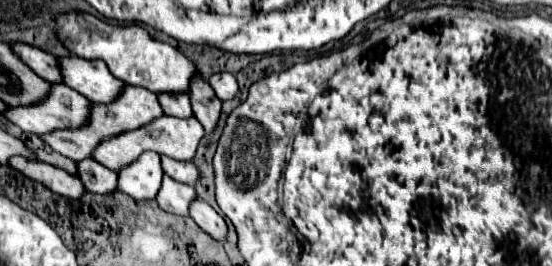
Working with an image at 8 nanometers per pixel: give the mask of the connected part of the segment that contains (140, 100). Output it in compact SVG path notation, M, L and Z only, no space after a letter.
M123 86L123 90L119 92L119 96L109 102L109 104L95 104L91 102L91 114L87 124L79 126L79 128L63 128L63 130L53 130L47 134L41 134L39 138L49 144L55 152L79 162L83 158L89 158L91 152L95 150L95 144L99 144L99 140L105 140L107 136L119 134L123 130L131 130L131 128L139 128L141 124L151 122L155 116L161 116L163 110L159 108L157 102L157 94L147 92L147 88L139 88L139 86Z

